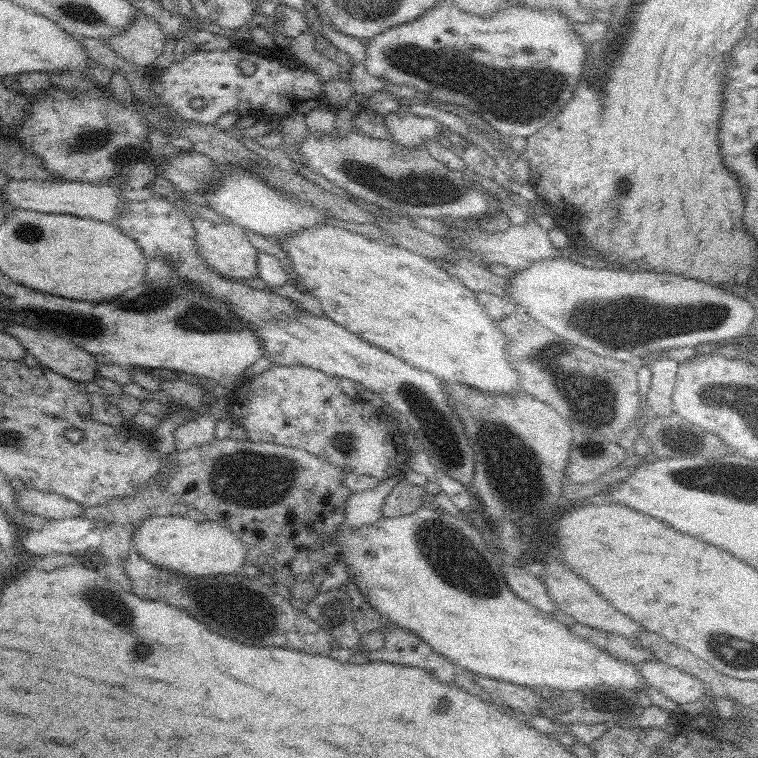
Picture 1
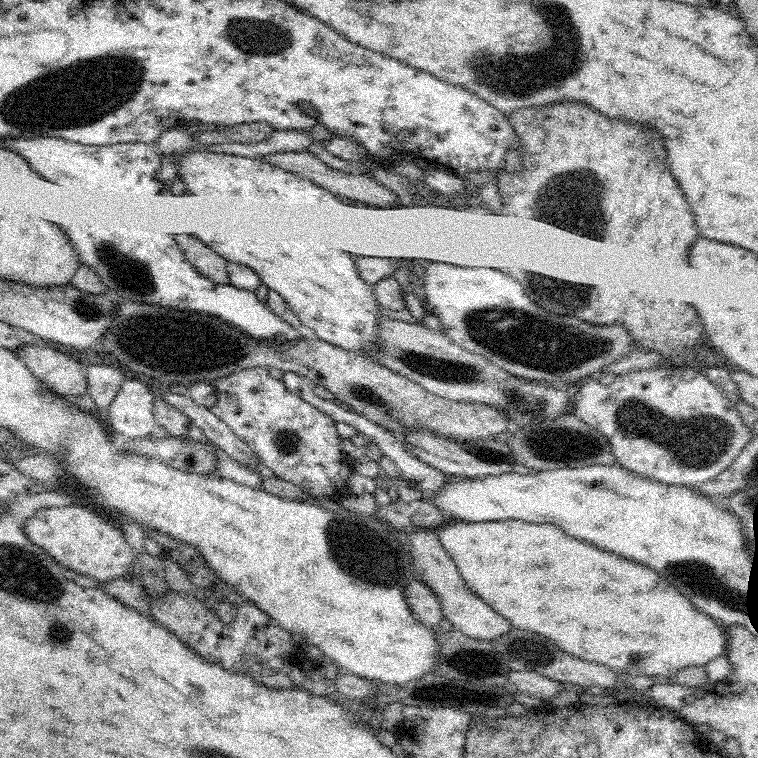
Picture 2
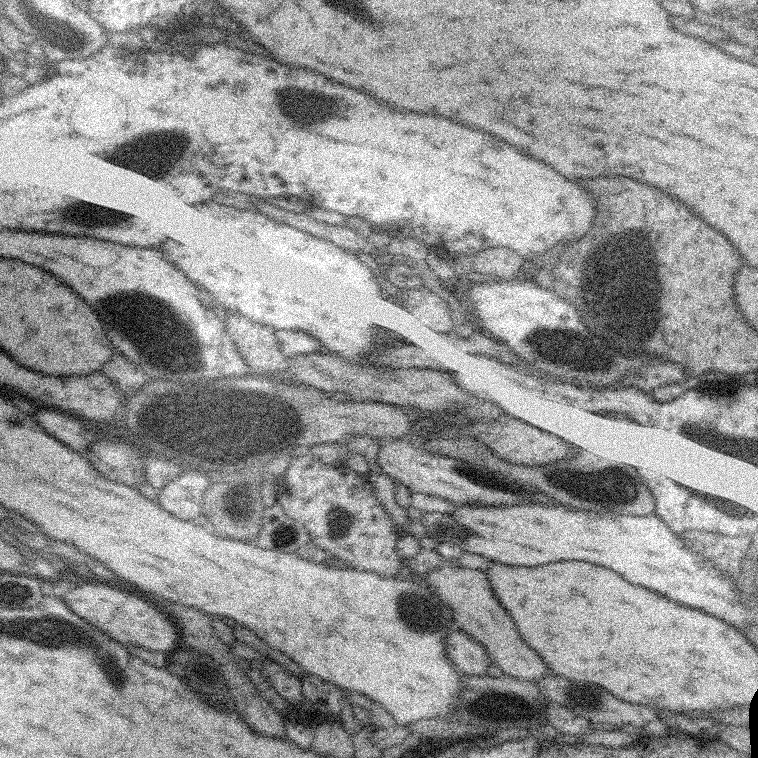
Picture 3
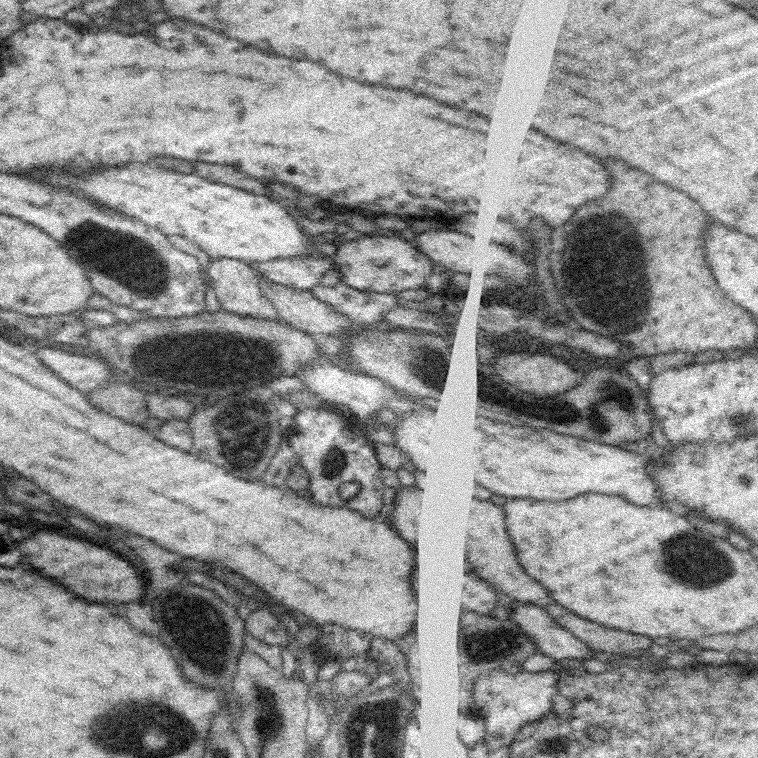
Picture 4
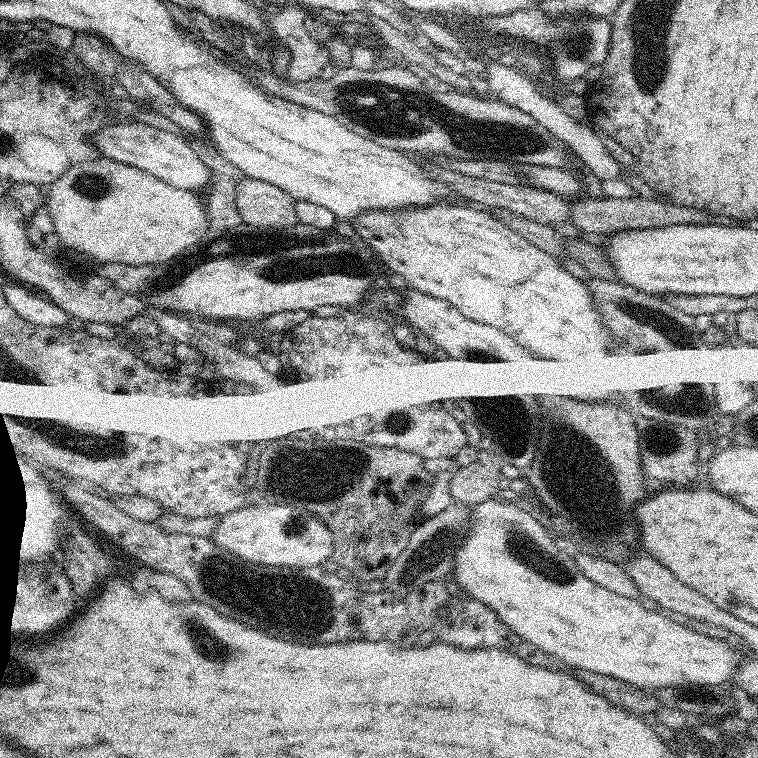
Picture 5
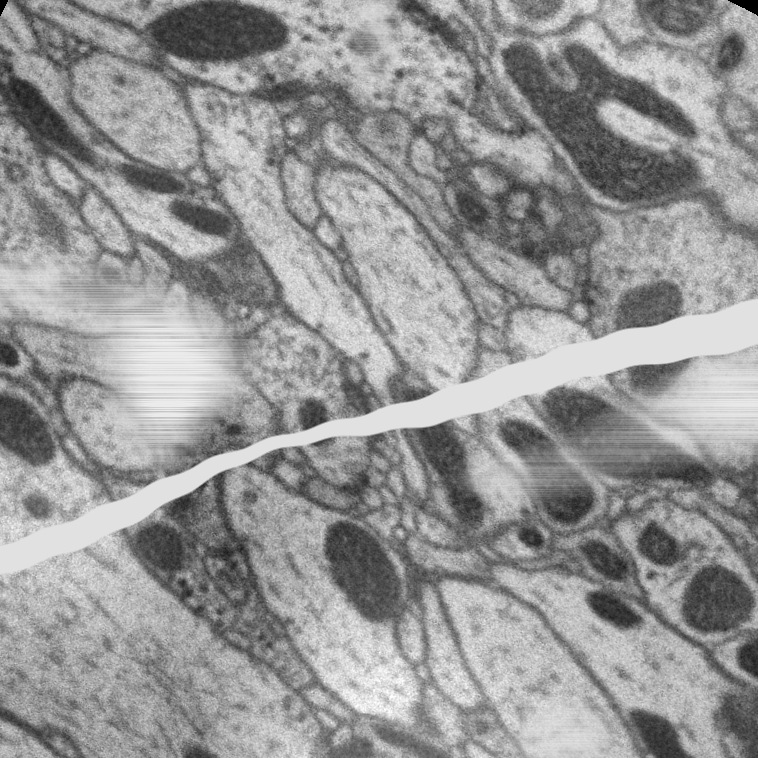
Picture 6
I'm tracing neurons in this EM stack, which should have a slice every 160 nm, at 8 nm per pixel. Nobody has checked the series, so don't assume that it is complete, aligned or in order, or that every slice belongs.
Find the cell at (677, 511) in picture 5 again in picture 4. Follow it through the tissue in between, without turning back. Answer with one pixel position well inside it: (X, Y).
(645, 571)

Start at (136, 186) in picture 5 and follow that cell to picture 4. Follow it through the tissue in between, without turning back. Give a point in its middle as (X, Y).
(2, 258)

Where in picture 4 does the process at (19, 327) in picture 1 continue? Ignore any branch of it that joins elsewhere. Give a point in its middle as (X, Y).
(121, 400)

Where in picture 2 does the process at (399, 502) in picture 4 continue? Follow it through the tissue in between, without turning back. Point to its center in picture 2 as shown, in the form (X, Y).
(465, 611)

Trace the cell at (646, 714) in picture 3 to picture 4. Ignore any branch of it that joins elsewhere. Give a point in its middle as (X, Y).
(601, 638)

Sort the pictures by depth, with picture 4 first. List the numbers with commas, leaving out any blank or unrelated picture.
4, 3, 2, 6, 1, 5

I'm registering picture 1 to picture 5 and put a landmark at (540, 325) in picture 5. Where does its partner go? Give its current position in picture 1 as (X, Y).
(487, 373)

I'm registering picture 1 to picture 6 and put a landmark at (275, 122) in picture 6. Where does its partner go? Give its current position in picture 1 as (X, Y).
(183, 204)

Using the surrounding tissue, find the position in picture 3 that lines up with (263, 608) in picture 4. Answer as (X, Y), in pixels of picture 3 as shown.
(268, 664)

